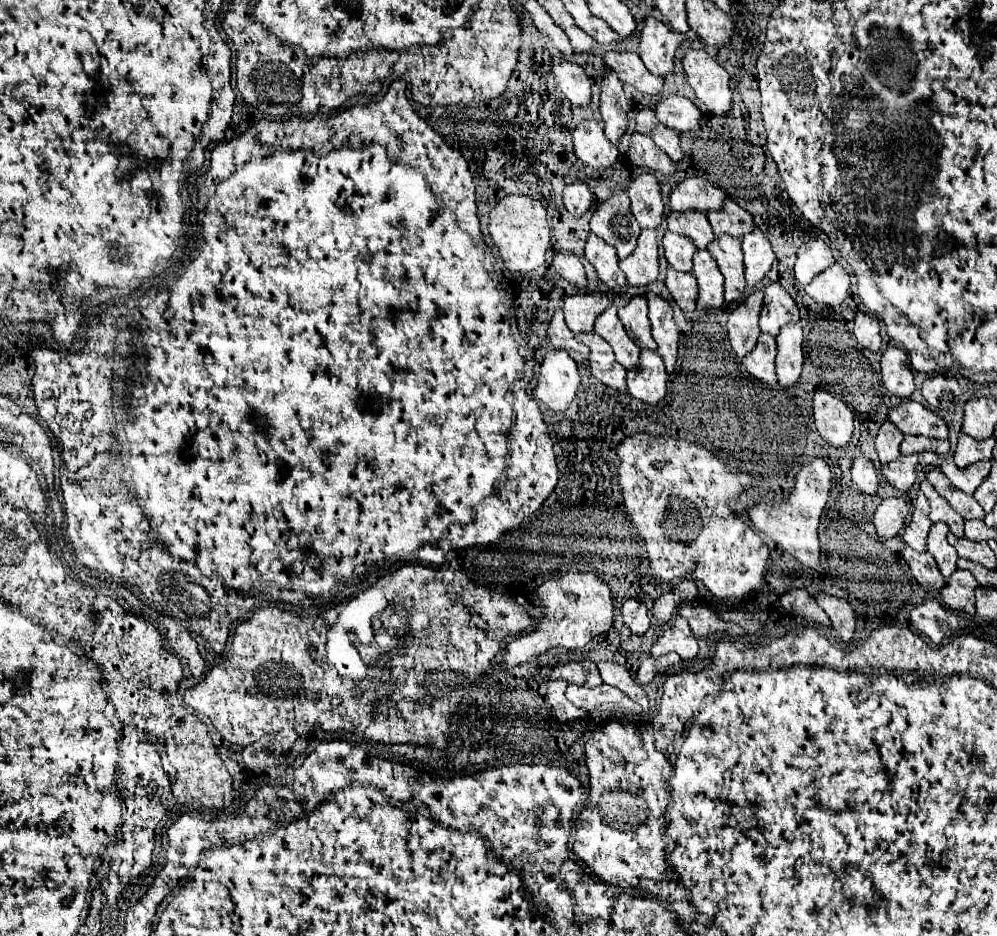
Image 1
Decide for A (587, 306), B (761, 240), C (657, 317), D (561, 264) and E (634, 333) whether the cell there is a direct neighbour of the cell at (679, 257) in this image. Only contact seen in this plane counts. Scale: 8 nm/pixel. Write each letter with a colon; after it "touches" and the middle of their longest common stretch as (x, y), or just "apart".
A: apart
B: apart
C: apart
D: apart
E: apart

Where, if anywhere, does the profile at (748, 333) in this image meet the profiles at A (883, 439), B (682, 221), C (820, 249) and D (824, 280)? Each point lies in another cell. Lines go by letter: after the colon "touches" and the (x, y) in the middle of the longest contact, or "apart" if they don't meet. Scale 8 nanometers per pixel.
A: apart
B: apart
C: apart
D: apart

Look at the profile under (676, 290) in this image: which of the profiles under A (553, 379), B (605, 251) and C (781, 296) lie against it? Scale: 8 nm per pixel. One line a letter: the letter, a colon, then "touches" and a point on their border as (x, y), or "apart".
A: apart
B: apart
C: apart

